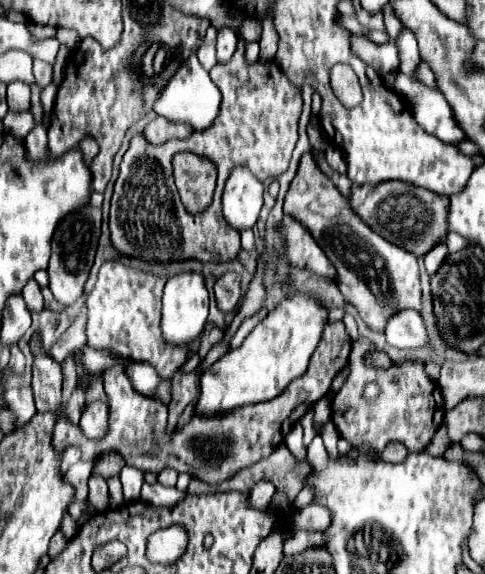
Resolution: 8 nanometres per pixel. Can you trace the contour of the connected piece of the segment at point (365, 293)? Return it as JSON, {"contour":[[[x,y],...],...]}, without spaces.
{"contour":[[[311,152],[301,156],[299,170],[285,196],[283,210],[287,216],[309,228],[311,236],[321,244],[323,252],[337,268],[337,286],[347,302],[351,302],[363,322],[383,332],[385,320],[395,310],[413,308],[421,312],[421,286],[417,258],[411,252],[377,236],[347,204],[347,198],[339,194],[335,184],[319,170]]]}

